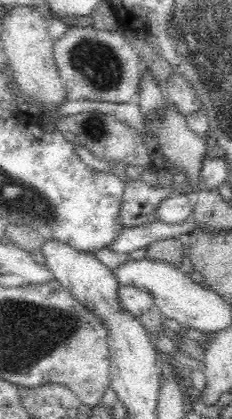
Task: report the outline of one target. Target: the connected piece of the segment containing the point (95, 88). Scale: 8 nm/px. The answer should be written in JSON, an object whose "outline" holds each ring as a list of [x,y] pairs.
{"outline":[[[69,23],[65,33],[53,41],[55,65],[65,90],[65,100],[127,103],[136,100],[143,62],[133,51],[122,30],[96,29]]]}

